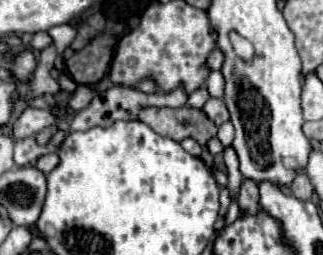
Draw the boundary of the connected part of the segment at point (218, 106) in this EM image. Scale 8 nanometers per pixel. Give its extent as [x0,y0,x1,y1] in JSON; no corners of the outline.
[202,98,230,126]

